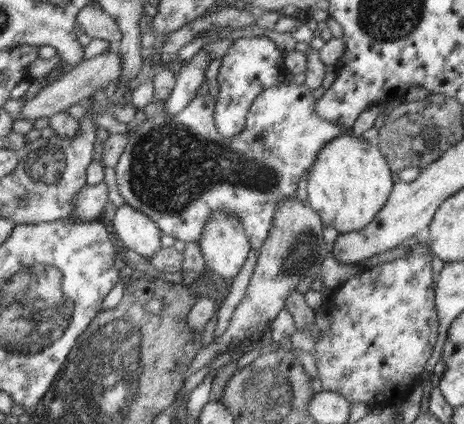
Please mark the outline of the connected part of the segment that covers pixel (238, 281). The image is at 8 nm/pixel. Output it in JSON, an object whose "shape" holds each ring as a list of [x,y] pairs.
{"shape":[[[250,249],[240,272],[238,272],[238,274],[233,278],[230,287],[228,288],[228,294],[226,294],[225,300],[217,309],[218,321],[217,328],[214,331],[214,341],[219,339],[226,331],[232,313],[244,297],[246,288],[256,267],[258,253],[259,250]]]}

